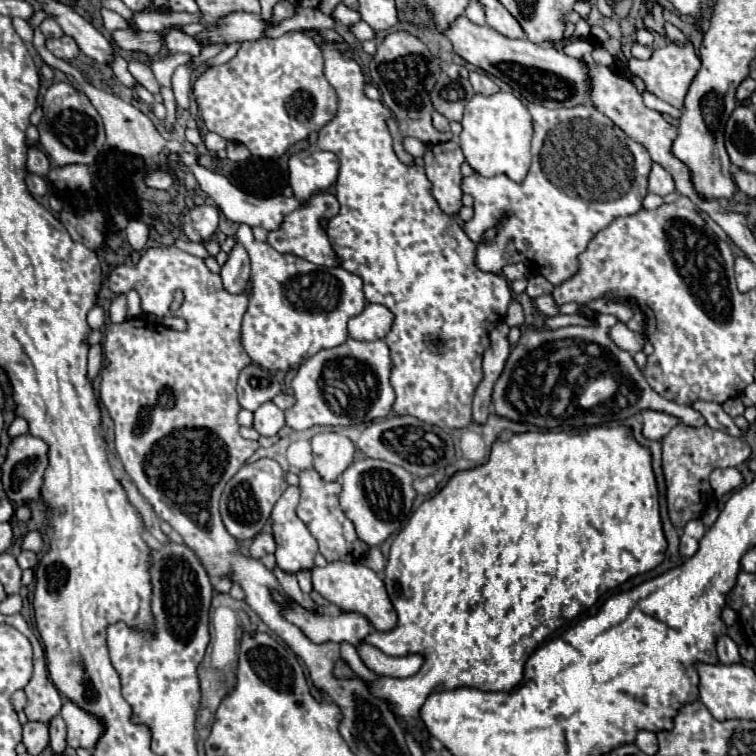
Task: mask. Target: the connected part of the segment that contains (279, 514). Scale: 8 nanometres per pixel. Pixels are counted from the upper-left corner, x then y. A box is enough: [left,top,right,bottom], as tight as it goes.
[271,487,317,573]

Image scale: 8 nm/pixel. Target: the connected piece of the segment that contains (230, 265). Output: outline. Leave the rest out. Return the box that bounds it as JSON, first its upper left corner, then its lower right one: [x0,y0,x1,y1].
[221,243,251,295]

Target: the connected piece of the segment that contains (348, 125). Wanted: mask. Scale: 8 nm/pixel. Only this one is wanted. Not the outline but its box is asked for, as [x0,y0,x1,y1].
[307,29,513,429]

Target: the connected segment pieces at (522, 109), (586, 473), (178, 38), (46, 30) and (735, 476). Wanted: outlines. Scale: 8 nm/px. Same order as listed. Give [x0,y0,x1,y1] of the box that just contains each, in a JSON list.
[[459,91,531,183],[365,427,667,749],[163,25,201,55],[39,19,63,37],[709,467,743,497]]

